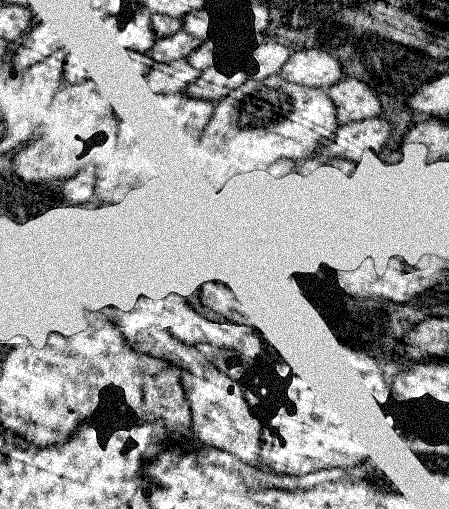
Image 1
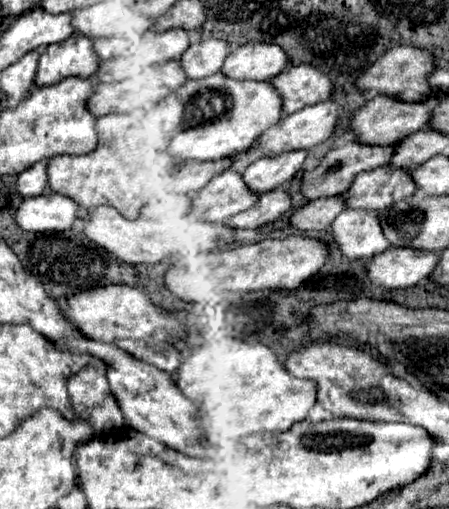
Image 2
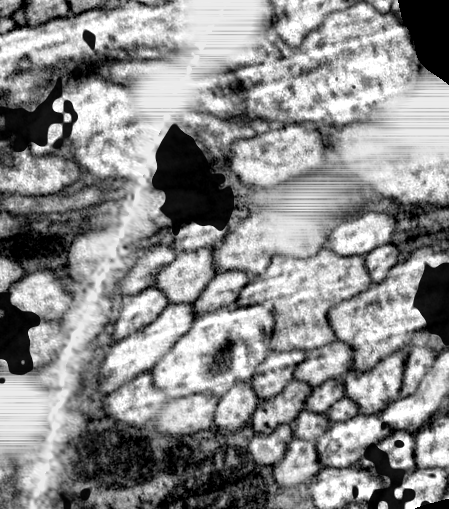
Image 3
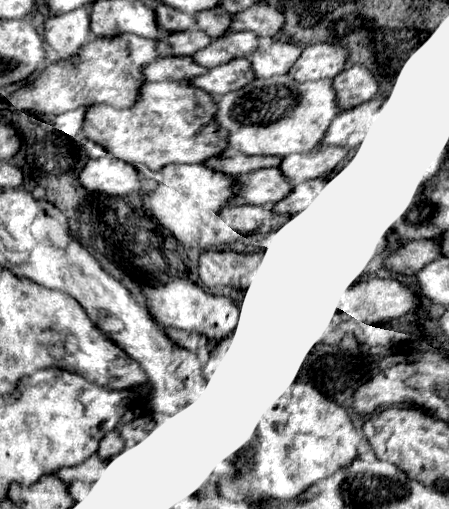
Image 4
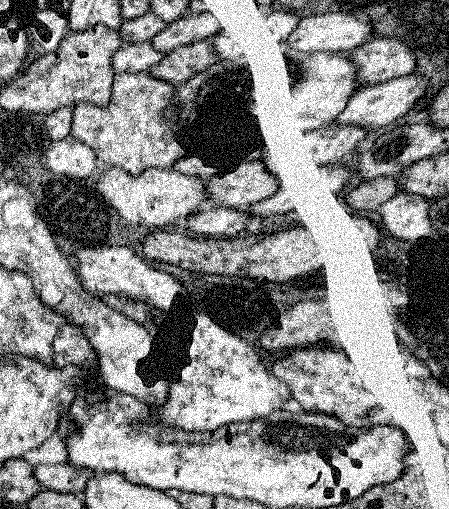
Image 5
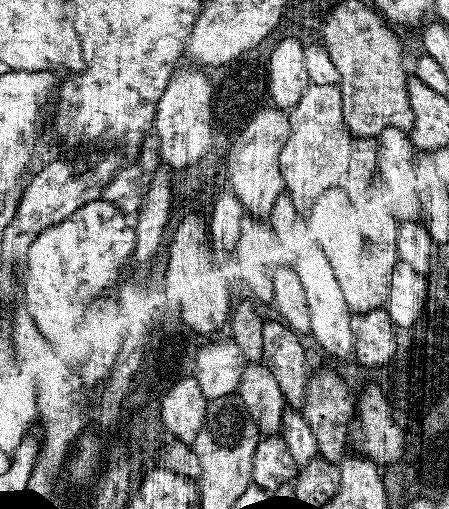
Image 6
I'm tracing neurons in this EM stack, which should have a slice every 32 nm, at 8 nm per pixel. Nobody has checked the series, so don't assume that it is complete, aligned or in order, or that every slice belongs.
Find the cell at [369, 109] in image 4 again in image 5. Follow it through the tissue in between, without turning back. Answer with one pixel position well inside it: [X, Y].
[377, 106]

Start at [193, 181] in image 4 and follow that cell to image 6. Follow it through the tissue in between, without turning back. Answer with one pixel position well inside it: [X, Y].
[253, 174]

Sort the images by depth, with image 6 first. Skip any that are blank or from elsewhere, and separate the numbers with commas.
6, 3, 2, 1, 5, 4

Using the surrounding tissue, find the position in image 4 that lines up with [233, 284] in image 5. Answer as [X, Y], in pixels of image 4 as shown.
[339, 353]

